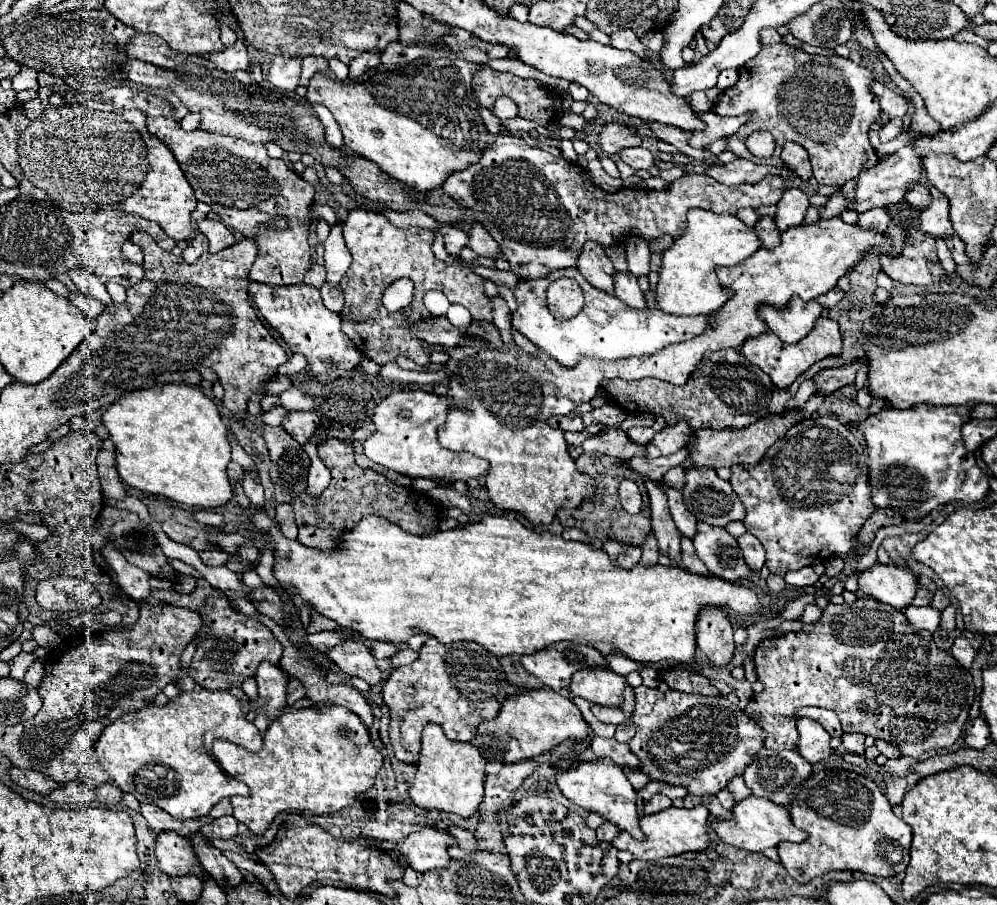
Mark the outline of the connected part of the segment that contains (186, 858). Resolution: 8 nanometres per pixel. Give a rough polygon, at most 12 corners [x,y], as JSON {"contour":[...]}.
{"contour":[[162,832],[158,866],[168,876],[204,878],[190,842]]}

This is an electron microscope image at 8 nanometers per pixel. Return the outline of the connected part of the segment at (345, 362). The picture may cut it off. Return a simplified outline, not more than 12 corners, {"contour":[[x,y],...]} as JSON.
{"contour":[[308,284],[248,292],[318,382],[360,364],[340,316]]}

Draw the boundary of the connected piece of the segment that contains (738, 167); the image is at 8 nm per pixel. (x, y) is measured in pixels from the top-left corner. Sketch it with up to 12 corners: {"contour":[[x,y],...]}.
{"contour":[[734,158],[716,164],[706,176],[726,186],[760,182],[776,174],[792,178],[788,168],[756,166],[750,160]]}

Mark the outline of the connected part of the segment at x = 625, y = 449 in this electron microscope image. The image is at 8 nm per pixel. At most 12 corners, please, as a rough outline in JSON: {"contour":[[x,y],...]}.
{"contour":[[606,428],[588,438],[582,448],[622,461],[646,456],[646,448],[632,444],[626,432]]}

